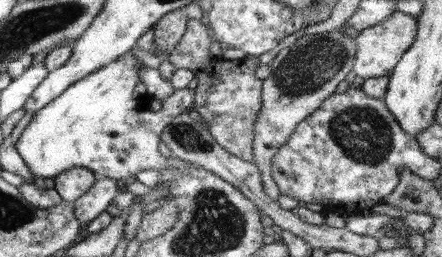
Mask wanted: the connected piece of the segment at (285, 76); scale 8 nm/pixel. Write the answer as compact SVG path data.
M340 29L331 32L304 35L290 47L279 51L269 64L270 77L263 80L263 109L255 122L254 159L257 165L264 192L273 200L280 197L281 191L273 180L273 158L295 129L312 113L323 105L323 102L335 94L340 81L354 69L358 43Z

